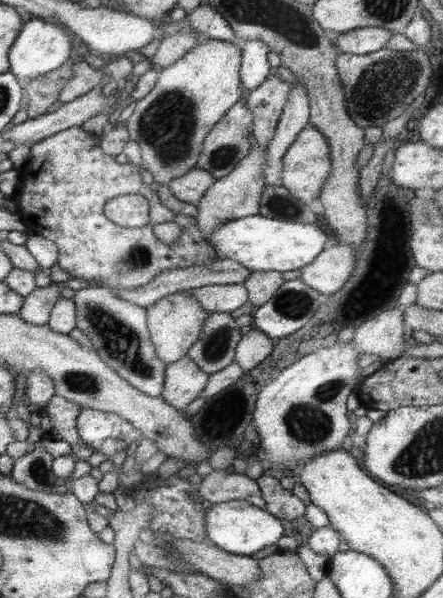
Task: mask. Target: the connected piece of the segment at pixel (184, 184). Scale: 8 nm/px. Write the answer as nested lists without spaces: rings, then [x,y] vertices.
[[[192,168],[188,173],[168,182],[168,189],[176,199],[184,203],[198,205],[202,194],[210,187],[216,179],[199,168]]]

